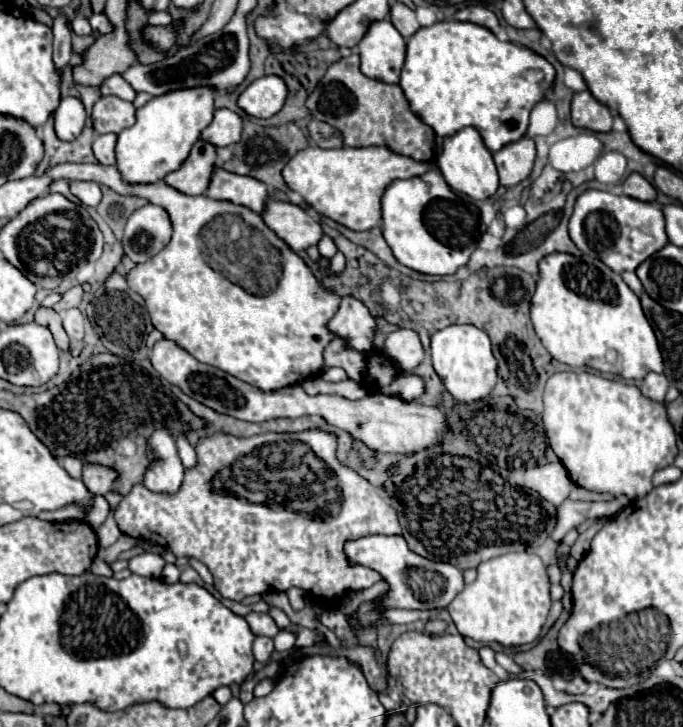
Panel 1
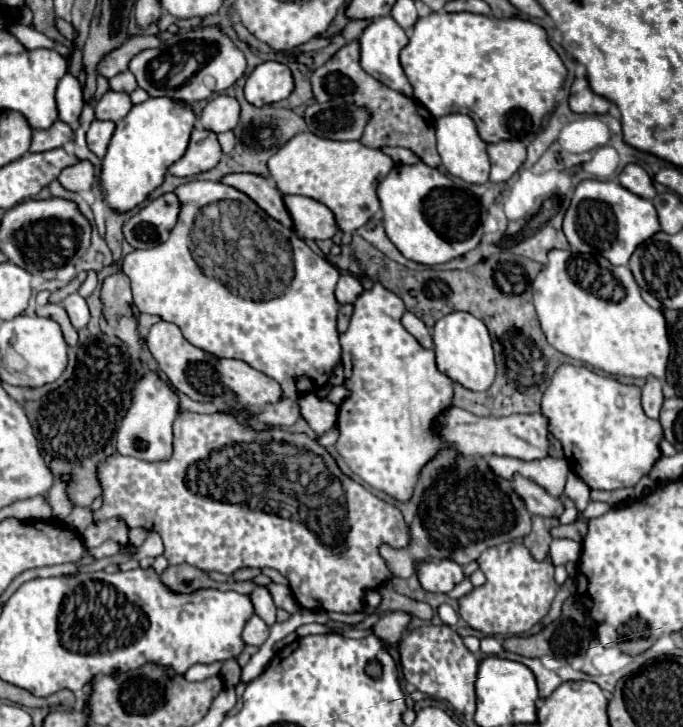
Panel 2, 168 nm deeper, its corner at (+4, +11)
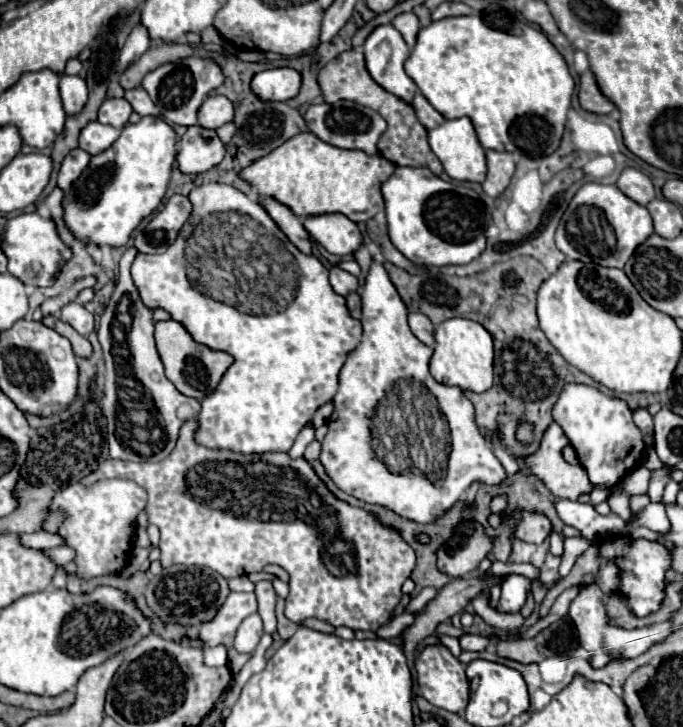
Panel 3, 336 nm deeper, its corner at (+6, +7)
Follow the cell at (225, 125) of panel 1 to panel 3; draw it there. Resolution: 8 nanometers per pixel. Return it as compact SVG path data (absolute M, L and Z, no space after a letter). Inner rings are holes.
M224 95L208 97L198 111L198 125L204 129L218 129L234 119L234 105Z

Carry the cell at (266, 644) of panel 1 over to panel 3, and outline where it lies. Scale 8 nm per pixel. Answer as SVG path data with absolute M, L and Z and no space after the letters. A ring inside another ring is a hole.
M258 613L248 615L238 627L238 633L234 639L234 649L238 653L252 653L260 641L262 633L264 633L264 629L262 629L262 619L258 617Z

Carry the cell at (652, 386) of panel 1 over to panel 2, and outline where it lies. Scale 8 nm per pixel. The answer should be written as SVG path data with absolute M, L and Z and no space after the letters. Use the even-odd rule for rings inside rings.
M648 379L646 385L642 387L642 409L650 419L658 419L660 407L662 407L664 395L658 379Z

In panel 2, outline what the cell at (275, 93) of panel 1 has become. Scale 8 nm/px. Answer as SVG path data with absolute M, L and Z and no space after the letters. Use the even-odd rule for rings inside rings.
M276 61L260 63L246 79L246 99L256 105L270 105L286 99L294 91L294 79L286 65Z

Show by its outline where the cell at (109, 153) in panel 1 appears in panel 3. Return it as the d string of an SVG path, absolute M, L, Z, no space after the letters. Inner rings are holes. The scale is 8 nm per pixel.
M90 121L82 133L80 133L80 149L84 149L90 155L98 155L106 151L116 139L120 131L112 125L104 125L100 121Z

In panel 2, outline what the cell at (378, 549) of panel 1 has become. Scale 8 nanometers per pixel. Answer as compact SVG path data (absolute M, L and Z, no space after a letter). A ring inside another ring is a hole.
M442 559L442 561L424 561L418 569L418 579L426 591L432 593L448 593L460 581L464 581L464 571L458 563Z

